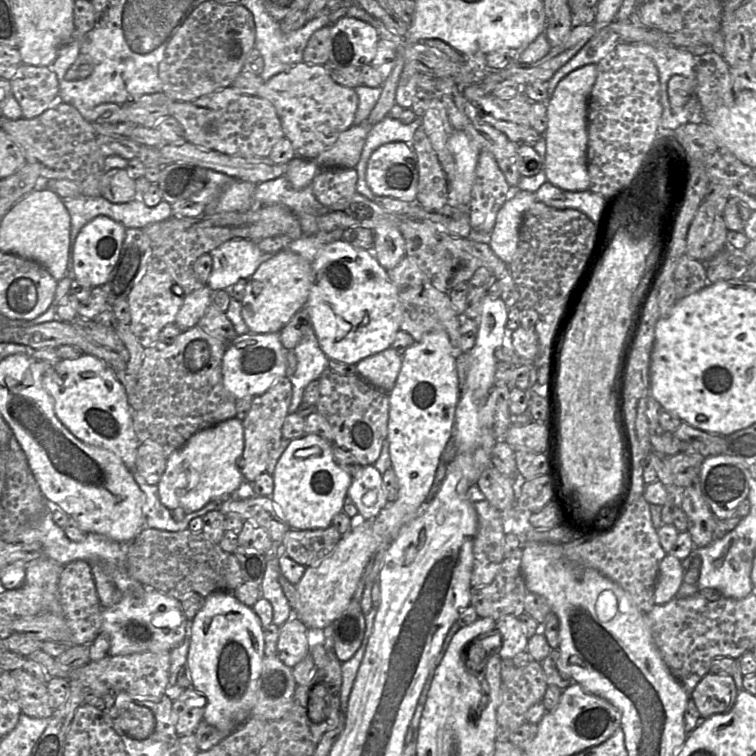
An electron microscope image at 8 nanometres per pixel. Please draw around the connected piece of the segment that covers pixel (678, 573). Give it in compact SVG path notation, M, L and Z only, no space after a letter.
M671 554L663 558L654 590L655 604L666 604L676 596L683 583L684 573L682 562L678 558Z

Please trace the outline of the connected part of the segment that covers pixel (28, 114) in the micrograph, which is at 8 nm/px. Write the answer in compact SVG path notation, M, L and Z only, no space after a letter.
M22 64L10 80L11 95L17 100L22 118L33 119L56 101L59 81L49 67Z

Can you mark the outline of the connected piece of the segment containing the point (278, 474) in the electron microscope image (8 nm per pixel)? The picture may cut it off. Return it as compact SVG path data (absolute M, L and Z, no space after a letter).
M315 434L291 440L277 461L272 476L274 489L271 498L290 528L296 530L325 529L332 525L332 518L343 511L344 500L353 481L351 475L336 463L332 443Z

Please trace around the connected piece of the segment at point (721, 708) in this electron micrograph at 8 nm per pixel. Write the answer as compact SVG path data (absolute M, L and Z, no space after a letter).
M709 673L697 684L690 699L695 703L701 719L706 720L731 709L739 692L731 675Z

